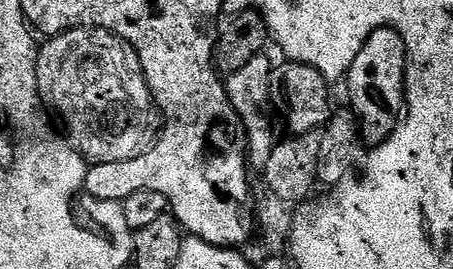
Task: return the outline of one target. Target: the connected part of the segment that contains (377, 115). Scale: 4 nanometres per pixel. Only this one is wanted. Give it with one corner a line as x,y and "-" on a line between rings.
379,25
364,36
365,44
356,48
357,56
347,76
349,103
357,116
361,141
372,149
391,137
405,110
405,42
392,27

